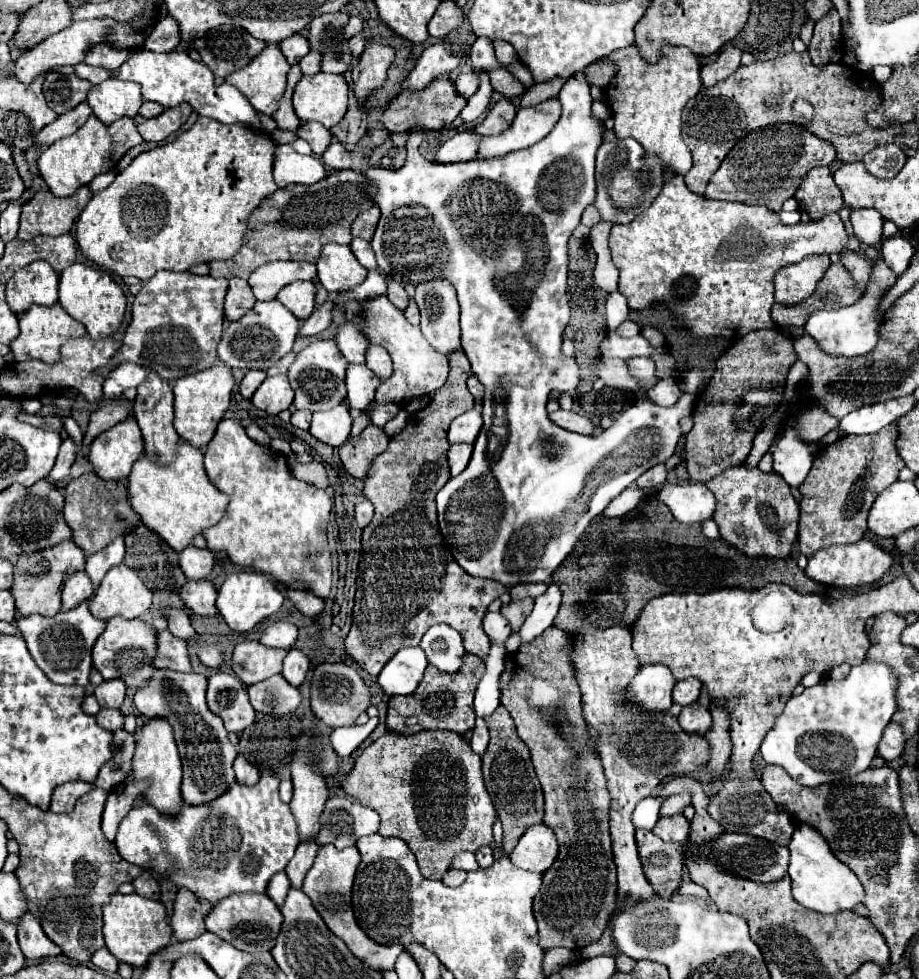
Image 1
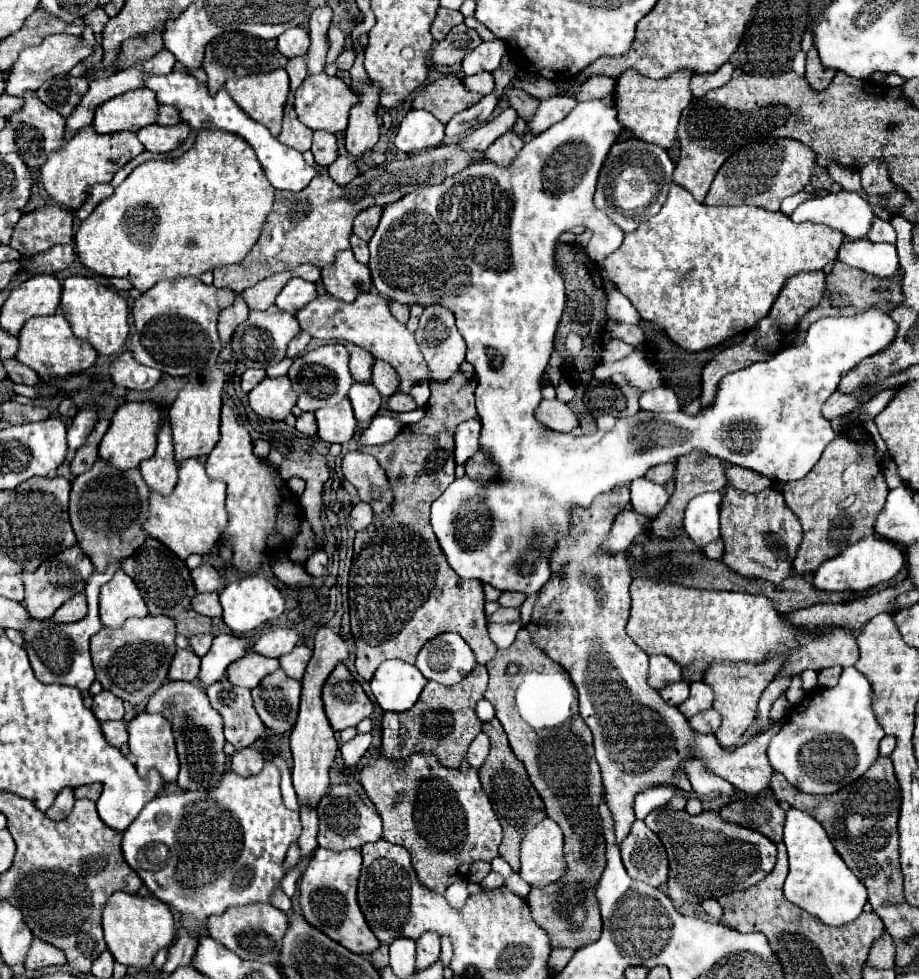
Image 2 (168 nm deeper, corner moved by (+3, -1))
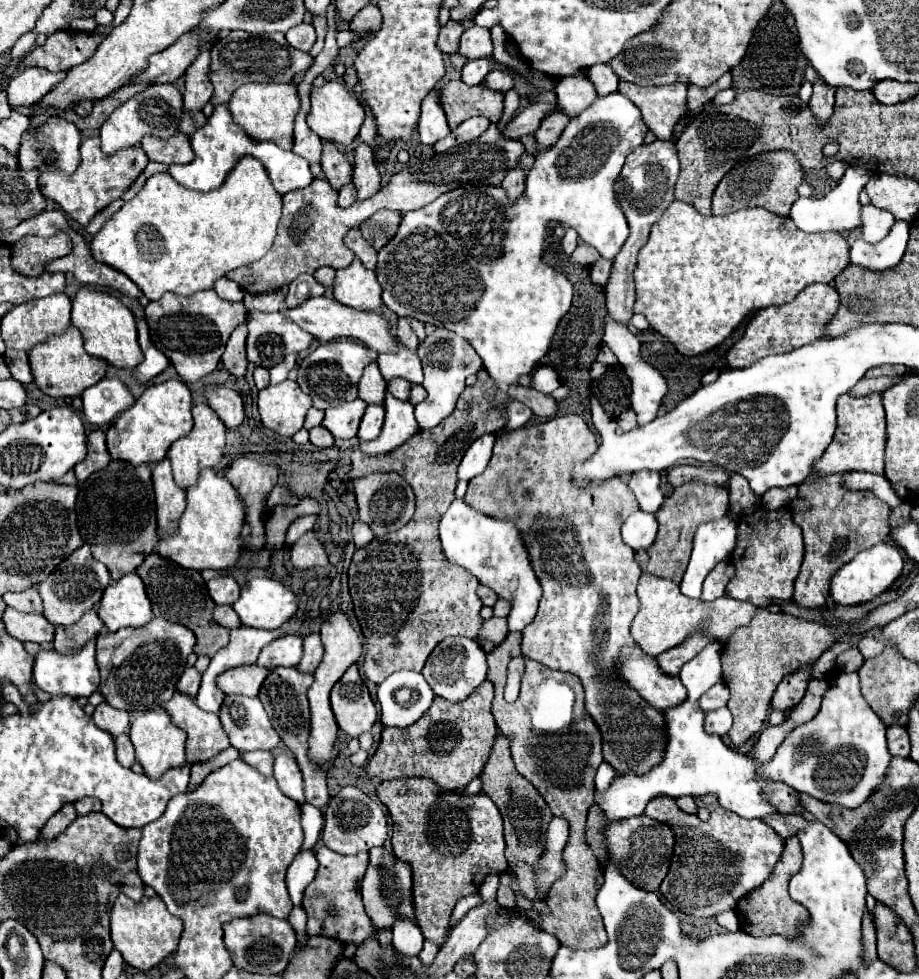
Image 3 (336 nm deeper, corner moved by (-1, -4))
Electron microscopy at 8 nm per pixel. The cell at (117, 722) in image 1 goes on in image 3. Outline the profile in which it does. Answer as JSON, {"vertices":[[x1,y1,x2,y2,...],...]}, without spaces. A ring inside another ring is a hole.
{"vertices":[[122,733,120,737,114,737,114,743,116,743,116,757,118,757,120,765,130,767,134,763,134,747,130,743,128,733]]}

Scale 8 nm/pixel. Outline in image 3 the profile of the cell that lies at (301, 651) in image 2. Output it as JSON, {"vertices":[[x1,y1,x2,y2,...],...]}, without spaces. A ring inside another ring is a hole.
{"vertices":[[312,633,312,635,304,637,304,655,302,655,300,663,296,665,296,671,314,673,322,655,324,655,324,649,322,649,322,643,320,643,320,635]]}

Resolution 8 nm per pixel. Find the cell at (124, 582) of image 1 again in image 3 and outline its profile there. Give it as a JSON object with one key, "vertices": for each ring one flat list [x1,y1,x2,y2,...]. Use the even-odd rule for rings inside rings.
{"vertices":[[126,573,104,589,98,617,108,631,122,627,142,627,152,619,150,601,144,583,136,573]]}

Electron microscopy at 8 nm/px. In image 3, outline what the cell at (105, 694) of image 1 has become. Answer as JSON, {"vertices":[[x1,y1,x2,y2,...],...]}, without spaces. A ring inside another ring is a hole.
{"vertices":[[102,701,102,703,96,707,92,719,94,719,94,723,96,723,100,729,108,731,112,737,116,737,116,735,120,735,120,733,126,733,128,727,130,727,130,723,128,723,128,711,116,709,116,707,108,705,106,701]]}

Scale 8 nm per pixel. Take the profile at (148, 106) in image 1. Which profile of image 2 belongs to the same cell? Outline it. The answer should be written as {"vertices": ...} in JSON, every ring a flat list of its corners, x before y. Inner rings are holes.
{"vertices":[[160,106,158,124,162,124,162,126,172,126,172,124,178,124,178,122,180,122,180,112,178,112,178,108,174,108,174,106]]}

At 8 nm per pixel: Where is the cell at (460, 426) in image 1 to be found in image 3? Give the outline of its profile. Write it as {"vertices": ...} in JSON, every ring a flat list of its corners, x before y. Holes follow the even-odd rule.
{"vertices":[[486,433,482,437,478,437,470,449,466,451,460,467,458,467,458,479,470,481,472,477,480,475,484,471,484,467,488,465,490,457,492,457,492,445,494,445,496,435,494,433]]}

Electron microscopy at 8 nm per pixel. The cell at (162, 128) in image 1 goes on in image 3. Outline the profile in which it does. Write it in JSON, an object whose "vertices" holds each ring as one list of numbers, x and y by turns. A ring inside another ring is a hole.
{"vertices":[[176,133,174,137,168,137,168,139,144,137,140,145,146,151,150,161,160,161,170,165,170,163,190,163,194,159,190,139,188,135,182,135,182,133]]}

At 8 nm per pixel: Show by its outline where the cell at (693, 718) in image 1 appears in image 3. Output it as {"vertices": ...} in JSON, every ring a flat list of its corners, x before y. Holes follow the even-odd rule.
{"vertices":[[728,707,716,709,706,713,706,721,704,721,704,731,712,733,712,735,726,735,732,727,732,713,728,711]]}

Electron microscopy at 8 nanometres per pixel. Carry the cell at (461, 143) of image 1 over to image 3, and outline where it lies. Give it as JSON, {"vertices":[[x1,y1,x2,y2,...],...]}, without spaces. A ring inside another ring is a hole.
{"vertices":[[532,103,506,123,506,127,502,129,502,135,506,139,520,139,524,135,530,135,536,131,536,127,544,119,544,115,548,115,554,109,558,109,558,107,548,105,548,103]]}

